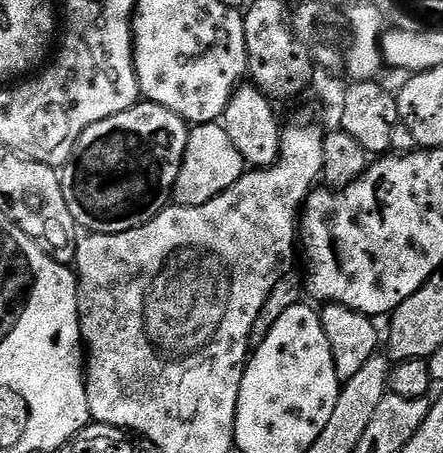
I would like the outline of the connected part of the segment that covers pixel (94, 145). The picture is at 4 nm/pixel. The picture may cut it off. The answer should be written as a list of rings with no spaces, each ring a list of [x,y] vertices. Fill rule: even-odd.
[[[138,101],[131,109],[127,109],[123,113],[117,113],[115,117],[109,117],[107,121],[96,122],[91,125],[84,133],[83,137],[79,137],[79,141],[75,145],[73,155],[69,158],[69,162],[64,164],[63,170],[60,172],[61,184],[63,185],[63,197],[67,197],[67,209],[71,209],[71,213],[75,217],[78,228],[84,229],[86,232],[95,235],[114,235],[115,233],[127,233],[127,229],[139,229],[147,221],[151,221],[170,206],[173,198],[173,187],[177,183],[177,178],[181,172],[181,166],[185,160],[185,150],[187,149],[187,141],[189,140],[190,124],[171,109],[167,109],[163,105],[159,105],[156,101]]]

